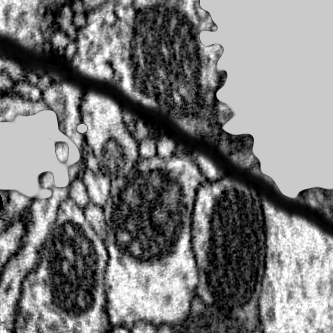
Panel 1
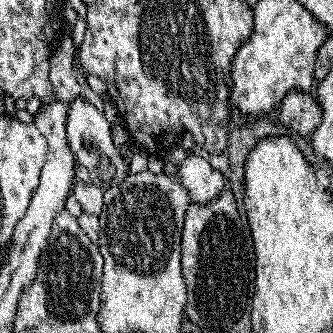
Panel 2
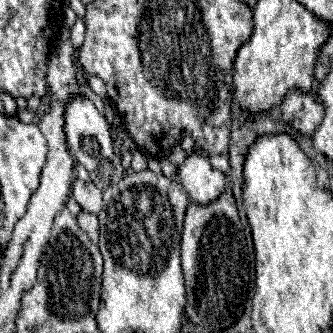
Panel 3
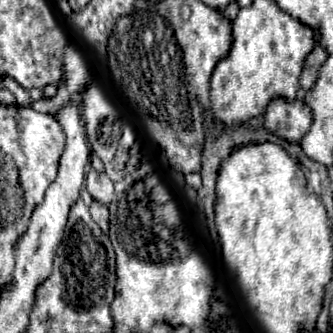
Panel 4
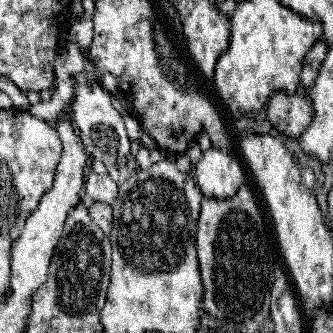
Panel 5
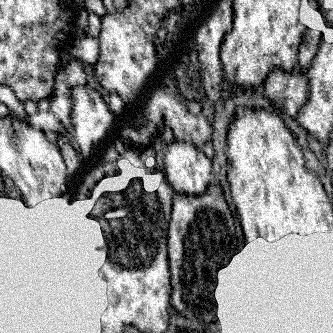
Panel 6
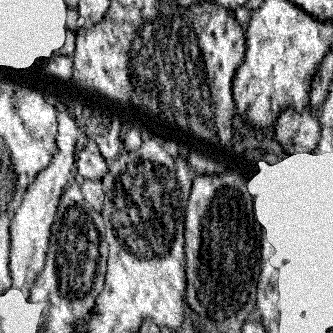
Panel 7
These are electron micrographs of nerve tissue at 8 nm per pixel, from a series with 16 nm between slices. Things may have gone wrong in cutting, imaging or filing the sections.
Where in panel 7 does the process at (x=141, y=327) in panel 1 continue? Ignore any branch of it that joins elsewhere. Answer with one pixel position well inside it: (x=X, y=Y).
(x=149, y=332)

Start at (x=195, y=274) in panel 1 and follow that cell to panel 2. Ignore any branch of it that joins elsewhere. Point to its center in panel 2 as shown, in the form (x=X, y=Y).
(x=141, y=224)

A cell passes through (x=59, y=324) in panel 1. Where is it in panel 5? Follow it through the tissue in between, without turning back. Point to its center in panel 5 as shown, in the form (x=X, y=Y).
(x=62, y=328)

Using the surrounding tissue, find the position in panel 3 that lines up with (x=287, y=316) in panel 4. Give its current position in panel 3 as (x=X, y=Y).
(x=319, y=296)

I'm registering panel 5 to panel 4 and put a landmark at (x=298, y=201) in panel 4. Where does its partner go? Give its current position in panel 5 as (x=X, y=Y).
(x=291, y=201)

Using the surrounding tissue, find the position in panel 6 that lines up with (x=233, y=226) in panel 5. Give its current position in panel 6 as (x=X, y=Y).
(x=204, y=223)

